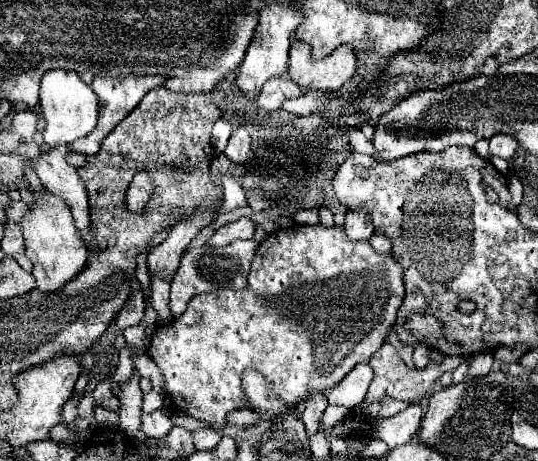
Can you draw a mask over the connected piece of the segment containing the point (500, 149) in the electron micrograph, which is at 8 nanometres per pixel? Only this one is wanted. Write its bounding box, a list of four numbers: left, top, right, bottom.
[489,133,517,161]

